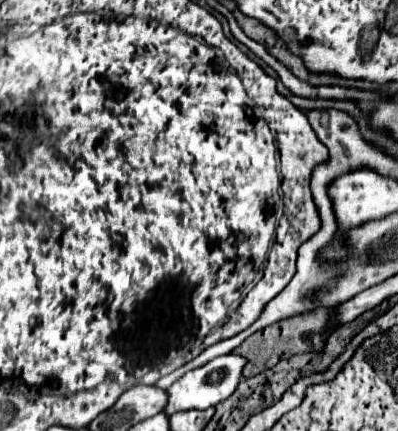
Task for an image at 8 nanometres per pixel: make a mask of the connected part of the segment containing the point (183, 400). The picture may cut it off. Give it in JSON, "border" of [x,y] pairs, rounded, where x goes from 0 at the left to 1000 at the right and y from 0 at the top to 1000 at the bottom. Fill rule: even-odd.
{"border":[[[568,821],[568,826],[548,826],[538,835],[528,835],[523,845],[467,863],[447,886],[437,886],[422,900],[422,942],[412,947],[417,961],[437,961],[447,951],[518,951],[528,942],[543,942],[548,933],[568,928],[578,914],[588,914],[588,905],[598,900],[598,886],[608,877],[608,858],[623,845],[623,831],[598,826],[598,821]]]}

